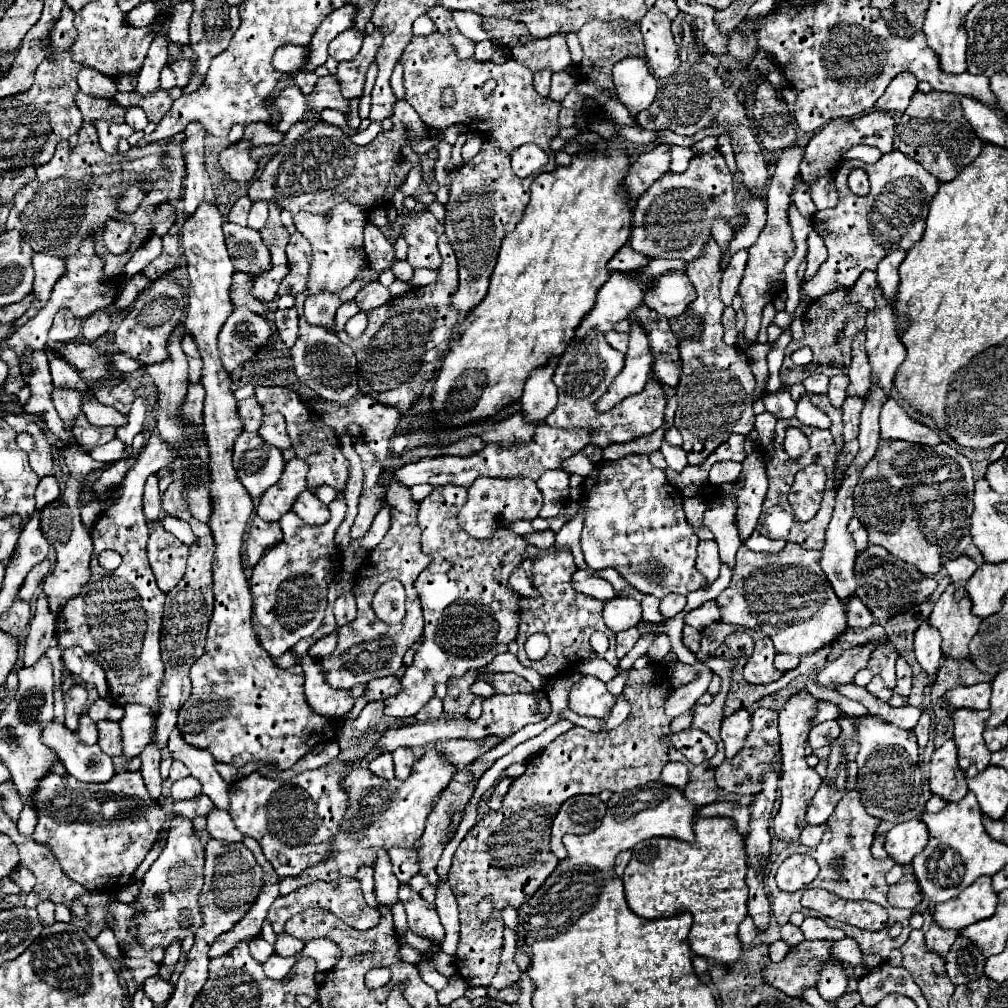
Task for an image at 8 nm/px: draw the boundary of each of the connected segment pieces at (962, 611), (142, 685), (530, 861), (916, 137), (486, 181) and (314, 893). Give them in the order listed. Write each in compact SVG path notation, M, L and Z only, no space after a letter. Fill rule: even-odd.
M949 585L937 599L929 623L939 629L943 639L943 653L953 659L965 659L969 655L969 641L977 633L981 619L971 611L969 595L961 601L953 595L953 585Z
M153 433L143 451L131 461L133 465L119 483L119 497L91 527L95 547L91 557L91 581L85 585L85 593L71 597L65 603L65 609L61 609L61 615L57 615L57 641L61 647L83 647L101 665L101 669L105 669L105 677L109 681L109 703L119 707L139 703L149 707L153 717L157 717L161 711L157 689L165 673L159 653L165 593L157 589L155 575L147 561L145 545L149 537L149 523L143 513L141 497L147 477L171 463L173 451L159 439L159 435ZM105 549L113 549L123 557L123 563L115 571L103 569L97 561L99 553Z
M651 663L641 671L631 669L627 681L623 695L631 703L631 713L619 727L597 733L585 727L571 727L567 733L559 735L539 755L535 755L527 763L527 771L511 783L501 809L489 811L459 843L447 881L457 897L461 917L461 941L455 961L459 975L469 985L491 985L491 979L501 965L503 923L497 921L499 909L509 905L519 909L557 867L559 859L549 851L549 821L553 821L565 799L581 793L599 795L603 789L621 793L657 781L667 763L667 751L671 745L693 765L715 755L715 741L707 733L695 727L679 733L669 731L671 719L663 713L663 703L673 687L661 663ZM661 735L669 735L671 745L661 745ZM481 897L491 897L495 905L497 917L489 923L481 923L473 911Z
M921 93L911 97L911 105L899 117L895 127L895 149L919 161L939 181L951 181L965 165L981 153L981 139L973 133L971 125L961 113L961 103L953 93Z
M441 33L413 37L401 59L405 69L405 101L415 107L429 129L443 131L447 129L447 123L475 121L471 129L493 137L493 145L483 145L481 153L455 173L449 189L449 201L445 205L445 233L459 261L459 289L453 295L451 307L465 317L485 299L501 239L521 221L529 203L529 185L533 183L535 173L527 179L519 179L511 169L509 155L513 149L521 147L521 143L535 143L549 155L549 163L543 169L555 169L553 151L547 145L549 139L557 135L557 115L561 107L559 103L537 95L533 89L533 75L525 69L525 65L519 65L513 59L507 59L501 65L491 61L479 63L473 57L459 61L451 43ZM487 79L495 79L497 89L485 97L483 85ZM447 85L451 85L457 95L455 105L449 109L441 107L439 101L441 89Z
M341 877L337 881L315 881L311 885L303 885L301 889L289 893L289 895L279 895L275 899L275 903L269 907L269 913L267 913L267 921L271 921L273 925L273 931L277 935L283 935L283 927L285 927L285 921L289 917L293 917L295 913L301 913L305 909L311 909L311 907L321 907L321 909L327 909L331 913L335 913L339 919L343 919L347 925L355 927L355 929L373 929L377 927L379 919L381 919L381 913L377 907L369 907L363 899L363 893L361 893L361 885L357 879L353 877Z

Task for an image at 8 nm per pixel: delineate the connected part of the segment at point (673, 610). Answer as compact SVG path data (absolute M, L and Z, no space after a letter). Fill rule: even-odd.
M671 593L671 595L667 595L667 597L661 599L659 611L661 611L661 615L663 615L665 619L671 619L671 617L675 617L679 611L683 611L685 603L687 603L687 599L685 599L683 595L673 595L673 593Z

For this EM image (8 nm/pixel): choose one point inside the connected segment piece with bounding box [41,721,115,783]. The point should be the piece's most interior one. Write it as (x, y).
(85, 762)

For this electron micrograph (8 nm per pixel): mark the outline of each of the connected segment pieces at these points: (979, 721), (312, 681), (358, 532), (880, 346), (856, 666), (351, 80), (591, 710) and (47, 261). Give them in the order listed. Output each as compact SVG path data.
M955 709L953 721L955 721L955 743L959 749L959 767L965 771L971 763L977 765L979 771L983 771L989 765L991 751L985 745L983 731L985 721L989 719L987 711L973 711L973 709Z
M305 655L301 659L301 667L305 671L305 697L315 713L321 713L323 717L343 717L351 707L353 699L349 697L349 691L333 689L325 683L323 671L319 661Z
M349 425L347 433L355 437L355 449L357 449L357 453L363 461L363 471L365 471L365 485L363 485L363 495L361 495L361 501L359 501L359 515L357 515L357 519L351 527L351 539L357 541L369 531L375 515L383 507L383 503L385 503L385 485L381 485L381 481L379 481L379 475L381 475L379 461L375 459L375 455L359 439L359 435L361 435L359 427Z
M879 289L875 293L875 301L877 301L877 307L867 313L867 341L865 341L867 357L869 357L869 365L871 365L871 387L869 387L869 393L873 393L873 385L881 385L883 393L889 393L891 387L893 387L893 377L895 377L899 365L903 363L907 351L905 351L901 339L897 337L897 333L893 329L893 311L887 305L887 301L883 299Z
M867 643L863 647L855 647L845 651L837 661L829 663L825 669L821 669L815 675L817 685L827 687L827 689L837 689L837 685L845 685L845 683L853 683L853 677L859 669L867 667L867 659L871 655L871 651L875 649L877 643Z
M375 29L371 35L365 35L363 47L353 61L341 61L339 63L337 79L341 83L343 97L347 97L347 99L361 97L367 69L375 61L375 55L377 55L377 49L381 47L381 43L383 43L381 29Z
M583 677L577 685L573 685L569 693L569 707L577 715L603 719L605 713L615 705L615 695L611 695L603 681L597 677Z
M35 253L35 257L33 257L33 269L35 269L33 293L37 295L37 299L35 299L33 305L15 321L17 327L23 325L23 323L27 323L27 319L35 317L37 311L47 303L47 299L51 297L53 285L61 279L61 273L65 273L65 263L63 263L59 257Z

